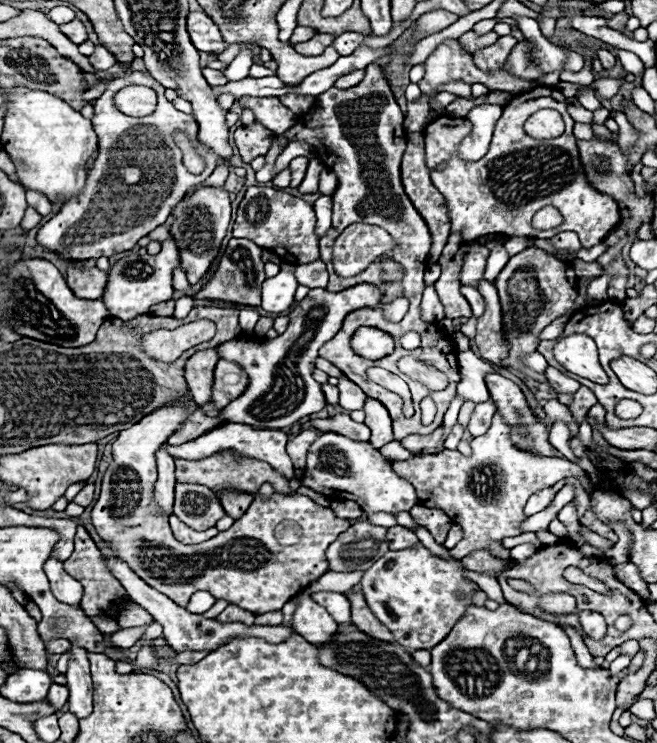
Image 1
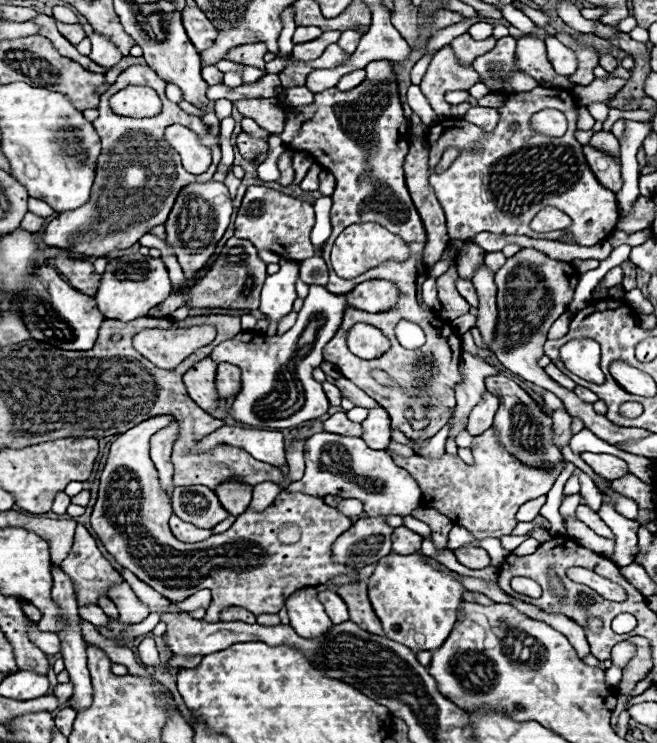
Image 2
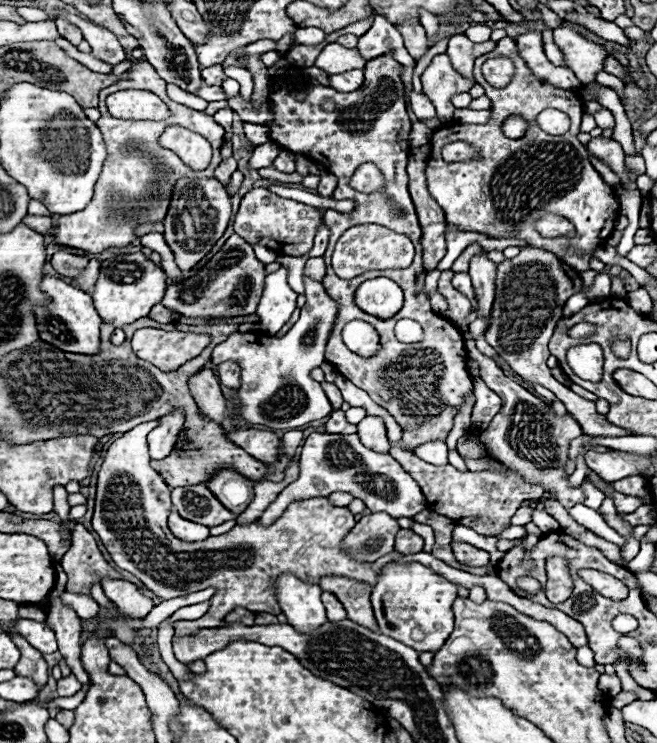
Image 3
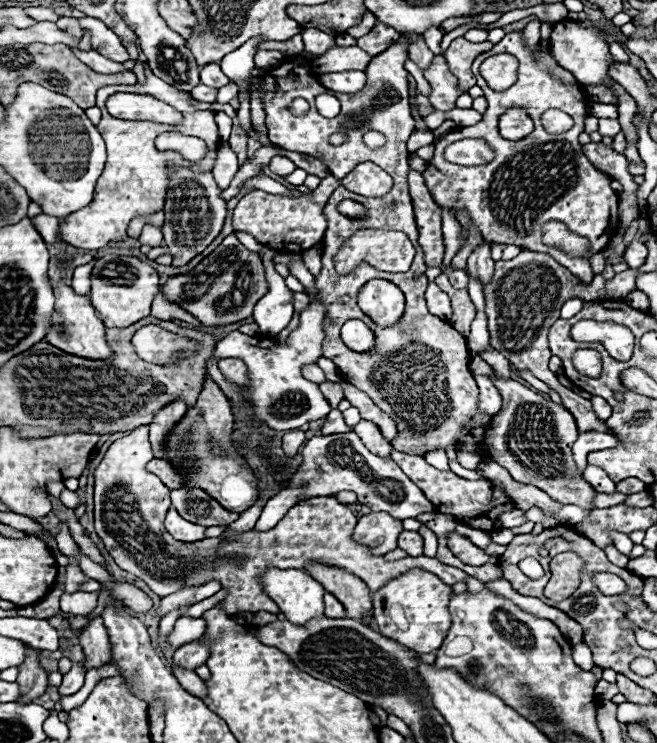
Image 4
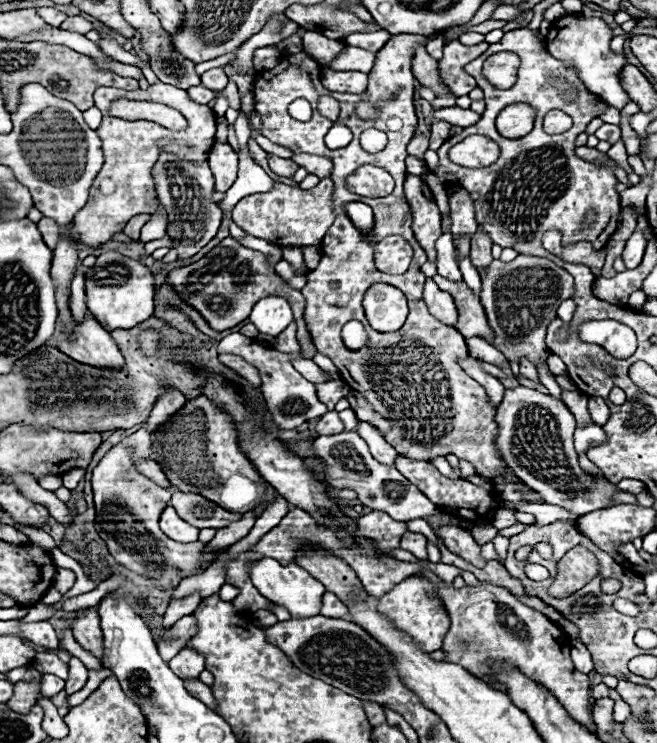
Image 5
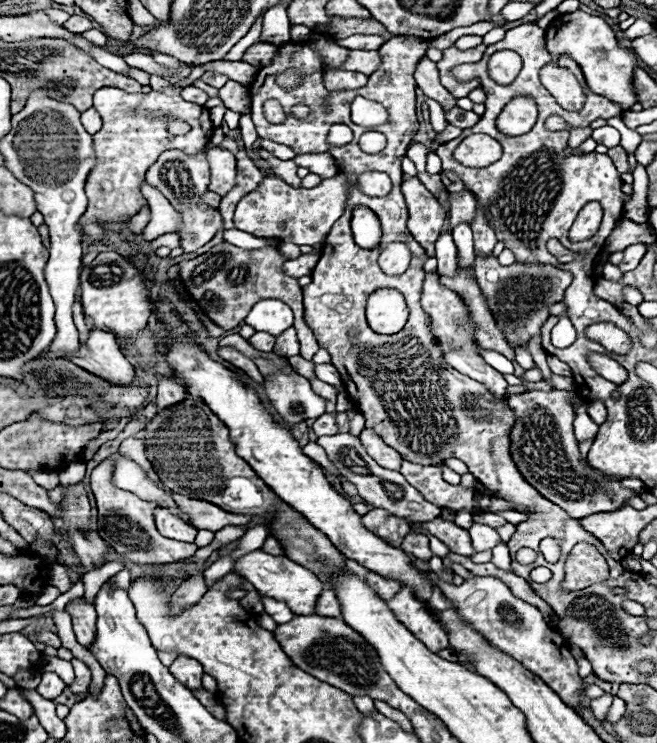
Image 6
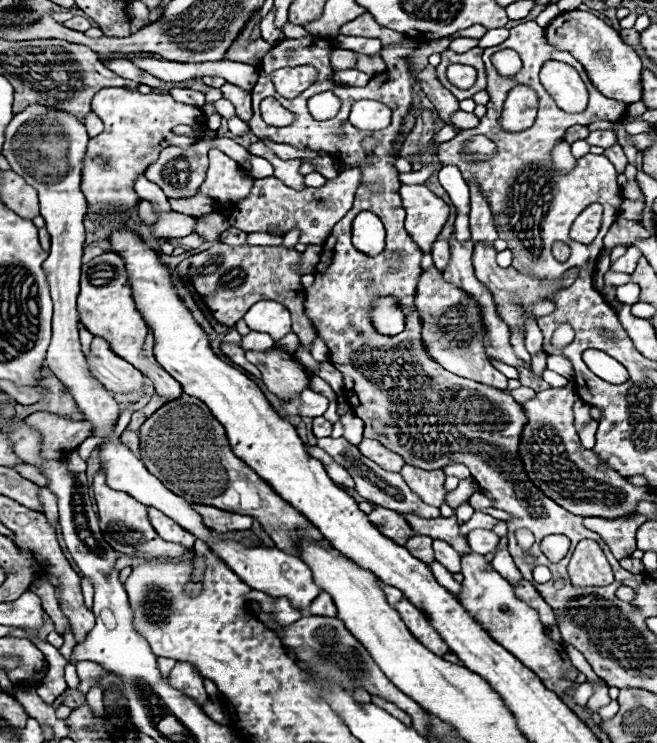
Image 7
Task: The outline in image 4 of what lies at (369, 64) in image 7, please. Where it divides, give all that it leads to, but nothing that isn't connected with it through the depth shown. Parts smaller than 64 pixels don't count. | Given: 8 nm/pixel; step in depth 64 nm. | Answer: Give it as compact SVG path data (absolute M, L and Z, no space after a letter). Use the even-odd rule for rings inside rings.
M334 46L328 54L316 60L316 72L346 72L366 70L372 58L358 46Z

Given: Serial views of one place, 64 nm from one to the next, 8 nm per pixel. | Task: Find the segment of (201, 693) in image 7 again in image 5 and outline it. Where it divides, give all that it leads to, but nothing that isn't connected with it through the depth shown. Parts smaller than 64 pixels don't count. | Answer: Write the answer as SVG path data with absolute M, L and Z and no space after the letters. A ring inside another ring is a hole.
M184 648L168 662L168 666L182 680L198 680L200 672L204 670L204 658L198 652Z

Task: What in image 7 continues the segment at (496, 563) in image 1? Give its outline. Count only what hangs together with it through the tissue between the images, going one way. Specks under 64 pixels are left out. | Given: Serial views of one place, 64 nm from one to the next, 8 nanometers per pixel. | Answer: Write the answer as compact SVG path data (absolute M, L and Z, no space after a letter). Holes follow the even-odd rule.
M404 516L404 518L408 520L408 524L414 530L414 534L422 534L422 536L432 536L432 538L446 540L460 554L470 552L470 546L466 542L466 538L460 536L456 516L434 518L434 520L424 520L424 518L418 518L418 516Z

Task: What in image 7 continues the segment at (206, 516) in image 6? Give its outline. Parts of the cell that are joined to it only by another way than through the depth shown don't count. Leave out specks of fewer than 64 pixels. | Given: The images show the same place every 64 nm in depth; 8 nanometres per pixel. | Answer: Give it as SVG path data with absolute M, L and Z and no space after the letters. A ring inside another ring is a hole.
M194 504L196 512L202 516L204 524L212 528L214 532L232 532L232 530L250 530L254 518L252 516L242 516L234 512L226 512L220 508L210 508L204 504Z

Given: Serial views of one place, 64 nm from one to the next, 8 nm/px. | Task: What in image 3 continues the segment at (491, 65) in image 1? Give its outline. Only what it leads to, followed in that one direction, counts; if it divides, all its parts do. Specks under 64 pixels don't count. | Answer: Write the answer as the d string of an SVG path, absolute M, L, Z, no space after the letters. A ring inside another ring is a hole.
M510 36L502 38L492 52L476 58L473 75L476 82L486 88L486 96L492 100L492 108L490 108L492 118L486 124L450 124L436 130L432 136L432 156L426 166L428 190L442 206L446 214L446 222L454 228L466 232L480 232L492 238L526 240L528 246L556 254L564 264L576 268L576 272L580 274L590 270L588 262L592 258L592 252L598 250L602 242L608 240L608 236L614 232L616 220L620 216L620 204L616 200L612 186L608 186L602 180L602 176L594 170L588 158L588 150L576 138L584 114L582 98L578 96L576 90L562 90L536 78L526 66L526 62L520 58L516 40ZM496 56L508 56L514 60L518 86L506 86L498 90L484 80L480 66L484 64L484 60ZM546 108L558 108L566 112L572 118L572 130L568 130L564 136L550 136L542 132L540 126L536 124L536 116ZM512 114L524 116L530 122L528 132L520 140L508 140L502 134L502 122ZM456 140L472 142L480 152L480 160L446 164L440 152L446 144ZM526 146L540 146L540 148L526 148ZM546 212L570 220L576 228L576 238L574 240L542 238L536 232L534 222L540 220L542 214ZM570 248L578 248L582 250L582 254L578 256Z

